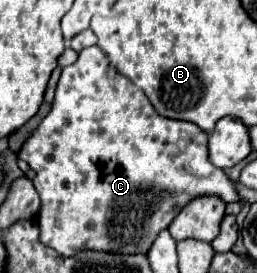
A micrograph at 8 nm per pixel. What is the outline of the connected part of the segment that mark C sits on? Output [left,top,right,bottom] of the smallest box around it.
[17,46,241,256]

